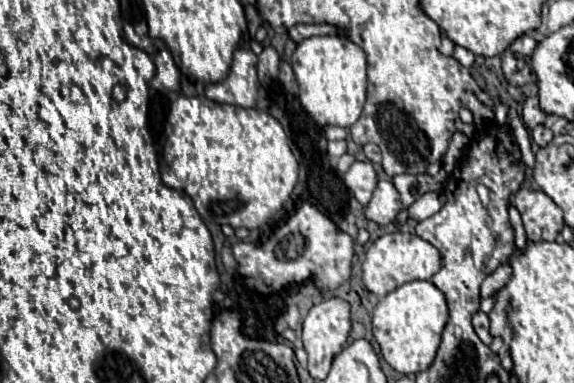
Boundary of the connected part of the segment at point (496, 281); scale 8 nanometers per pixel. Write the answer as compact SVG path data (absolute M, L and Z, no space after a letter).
M502 264L500 268L496 268L490 276L486 276L484 284L482 284L482 298L492 296L502 284L506 284L506 276L510 276L510 268L506 268L506 264Z

